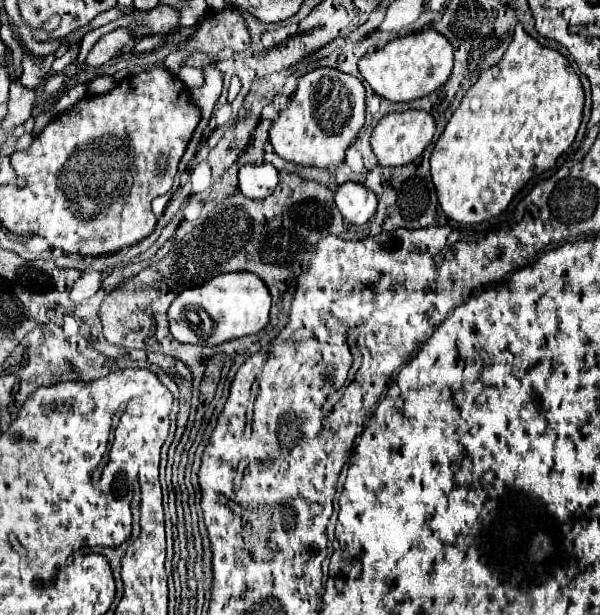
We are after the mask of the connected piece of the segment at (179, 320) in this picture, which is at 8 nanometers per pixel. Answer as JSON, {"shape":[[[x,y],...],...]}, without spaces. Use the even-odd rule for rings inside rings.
{"shape":[[[228,272],[214,276],[202,286],[182,292],[168,312],[170,332],[182,344],[218,346],[236,338],[258,334],[268,326],[270,292],[252,272]]]}

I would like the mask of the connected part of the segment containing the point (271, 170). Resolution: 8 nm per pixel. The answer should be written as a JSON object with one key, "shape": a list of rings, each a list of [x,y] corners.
{"shape":[[[248,164],[238,172],[238,188],[250,200],[262,200],[278,186],[278,170],[272,164]]]}

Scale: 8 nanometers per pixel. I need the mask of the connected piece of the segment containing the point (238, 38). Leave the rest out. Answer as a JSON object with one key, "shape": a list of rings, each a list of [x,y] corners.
{"shape":[[[226,8],[222,12],[208,12],[208,16],[202,20],[200,28],[194,32],[194,36],[186,42],[184,50],[178,52],[186,58],[194,52],[204,52],[208,56],[216,56],[224,48],[230,48],[234,52],[244,52],[250,44],[248,28],[240,16],[240,12],[234,12],[234,8]]]}

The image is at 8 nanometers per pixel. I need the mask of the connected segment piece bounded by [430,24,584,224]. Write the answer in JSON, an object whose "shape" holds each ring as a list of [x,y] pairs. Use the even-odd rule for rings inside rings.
{"shape":[[[522,24],[516,26],[516,32],[514,32],[514,40],[512,44],[508,46],[504,58],[500,60],[498,66],[494,68],[488,68],[486,72],[480,74],[478,82],[468,90],[468,94],[464,96],[460,108],[454,112],[454,116],[450,118],[444,134],[440,136],[440,140],[436,142],[434,146],[434,152],[432,152],[432,158],[430,158],[430,166],[432,166],[432,182],[436,186],[436,194],[438,194],[438,200],[440,200],[440,206],[444,210],[444,214],[450,218],[450,220],[456,220],[456,222],[462,222],[462,224],[478,224],[478,222],[484,222],[484,220],[490,220],[498,214],[502,214],[508,204],[512,202],[512,198],[528,184],[528,180],[532,180],[534,176],[540,176],[544,174],[546,170],[550,170],[556,160],[570,148],[570,144],[574,142],[576,138],[576,132],[578,132],[578,126],[582,122],[582,108],[584,108],[584,90],[582,90],[582,84],[580,84],[580,78],[576,76],[574,68],[570,66],[570,62],[556,50],[550,50],[550,48],[544,48],[540,46],[530,34],[524,32]]]}

